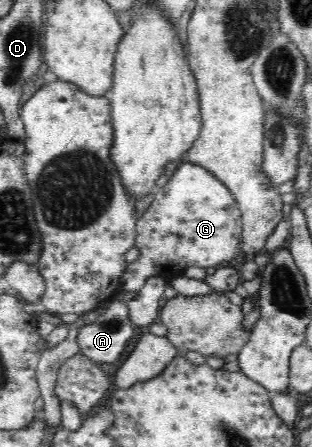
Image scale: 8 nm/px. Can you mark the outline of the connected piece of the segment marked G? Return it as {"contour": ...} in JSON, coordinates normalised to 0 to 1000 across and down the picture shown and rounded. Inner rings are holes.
{"contour":[[[580,360],[548,391],[513,412],[494,430],[494,447],[468,474],[436,490],[433,550],[449,575],[410,591],[388,620],[388,642],[404,653],[452,647],[468,620],[519,615],[542,624],[551,615],[580,613],[599,595],[692,600],[724,593],[760,573],[776,573],[766,553],[772,512],[772,474],[747,434],[667,378],[615,360]]]}

